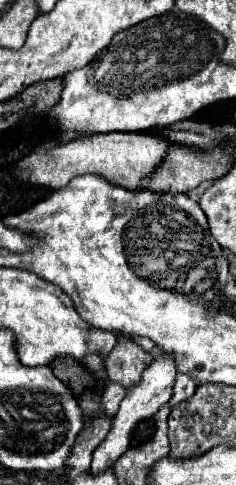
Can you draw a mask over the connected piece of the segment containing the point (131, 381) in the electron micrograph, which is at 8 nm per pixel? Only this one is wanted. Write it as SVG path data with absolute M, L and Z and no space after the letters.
M121 336L121 342L113 348L113 352L105 360L105 372L109 382L119 382L125 388L131 388L141 382L143 370L153 362L153 356L141 350L137 344L129 340L129 336Z

